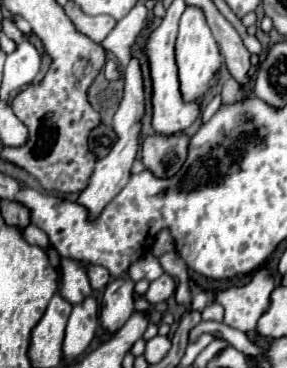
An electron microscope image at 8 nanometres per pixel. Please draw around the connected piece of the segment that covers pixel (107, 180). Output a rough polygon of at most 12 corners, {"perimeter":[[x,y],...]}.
{"perimeter":[[139,62],[125,68],[125,94],[113,118],[109,154],[77,198],[89,220],[131,178],[139,150],[143,82]]}

